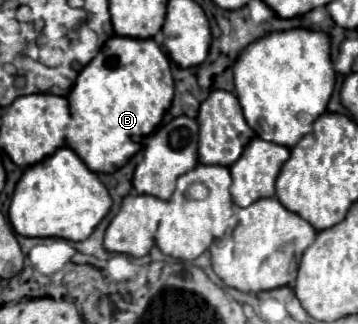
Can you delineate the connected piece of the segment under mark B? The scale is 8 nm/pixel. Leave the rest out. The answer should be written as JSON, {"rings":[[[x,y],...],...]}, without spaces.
{"rings":[[[112,37],[104,43],[100,53],[86,65],[86,69],[82,69],[76,79],[76,85],[68,95],[72,121],[66,129],[66,145],[74,149],[94,173],[114,173],[144,147],[144,139],[158,127],[166,109],[170,107],[172,95],[174,79],[170,73],[170,61],[154,39]]]}

